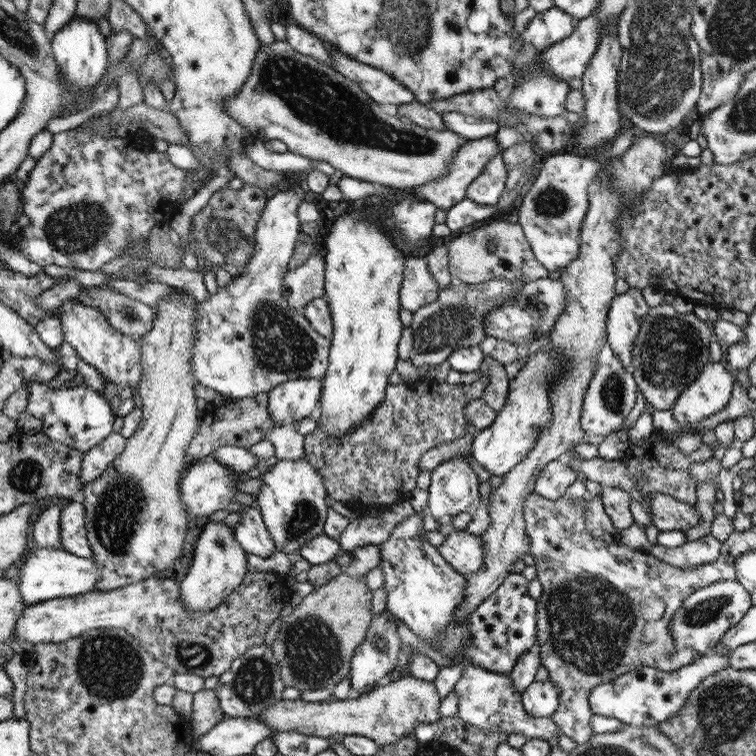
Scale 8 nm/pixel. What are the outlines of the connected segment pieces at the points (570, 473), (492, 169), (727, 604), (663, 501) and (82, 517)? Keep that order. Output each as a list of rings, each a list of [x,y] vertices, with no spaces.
[[[558,458],[548,462],[535,484],[535,491],[547,499],[562,497],[568,487],[579,480],[576,470],[572,470],[567,459]]]
[[[502,151],[496,153],[496,156],[486,163],[486,168],[468,186],[466,197],[480,204],[497,204],[508,178],[508,169],[504,165],[502,154]]]
[[[737,579],[714,582],[698,589],[682,602],[672,622],[668,624],[674,635],[674,646],[677,646],[678,650],[692,647],[697,657],[705,655],[722,640],[732,626],[740,622],[750,608],[752,608],[752,597]]]
[[[648,494],[644,499],[652,507],[652,524],[659,530],[681,530],[699,527],[702,516],[694,506],[664,494]]]
[[[70,500],[63,506],[60,518],[60,545],[65,551],[92,558],[94,551],[87,538],[86,507]]]

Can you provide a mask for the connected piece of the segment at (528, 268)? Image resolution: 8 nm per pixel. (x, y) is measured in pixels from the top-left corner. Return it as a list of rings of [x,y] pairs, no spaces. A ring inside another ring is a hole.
[[[498,220],[487,221],[478,229],[463,231],[447,245],[449,259],[449,272],[462,282],[480,284],[492,278],[501,280],[506,278],[509,282],[531,282],[546,278],[549,271],[536,260],[534,252],[526,239],[525,232],[520,224]],[[494,245],[496,252],[488,252],[487,247]]]

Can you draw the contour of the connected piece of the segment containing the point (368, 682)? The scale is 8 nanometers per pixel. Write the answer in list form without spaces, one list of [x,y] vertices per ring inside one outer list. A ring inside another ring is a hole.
[[[373,615],[372,622],[368,627],[368,632],[364,642],[361,642],[352,656],[349,674],[351,676],[351,690],[355,694],[364,695],[376,688],[376,683],[380,683],[382,678],[396,667],[398,653],[402,645],[400,633],[398,633],[398,623],[390,619],[388,615]]]

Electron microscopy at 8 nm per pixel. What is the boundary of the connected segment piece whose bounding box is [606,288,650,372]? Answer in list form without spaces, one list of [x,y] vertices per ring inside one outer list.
[[[630,288],[616,296],[610,304],[607,318],[607,341],[614,356],[621,359],[624,367],[632,371],[632,351],[641,320],[648,313],[649,306],[640,288]]]

